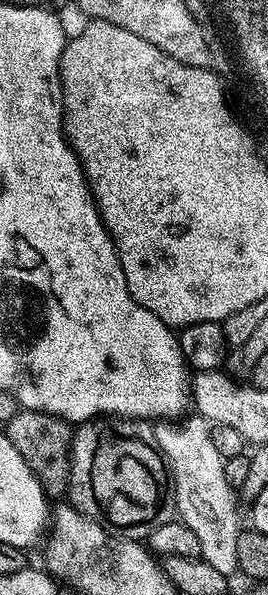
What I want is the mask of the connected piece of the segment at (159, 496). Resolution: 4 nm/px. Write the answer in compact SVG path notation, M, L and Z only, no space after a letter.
M100 416L82 423L71 439L70 505L101 524L111 534L132 540L146 539L161 524L176 517L175 492L166 457L157 444L155 427L150 421L118 416Z

